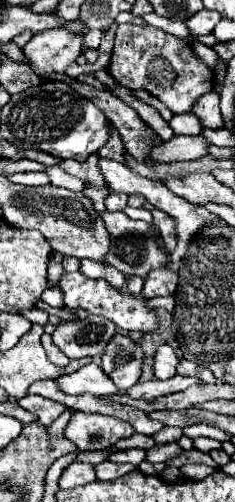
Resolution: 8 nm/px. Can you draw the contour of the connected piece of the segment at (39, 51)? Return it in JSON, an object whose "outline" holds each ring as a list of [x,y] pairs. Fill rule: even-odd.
{"outline":[[[48,29],[36,33],[22,47],[28,65],[42,81],[50,81],[54,73],[64,73],[68,65],[76,63],[80,51],[82,37],[66,33],[66,29]]]}

